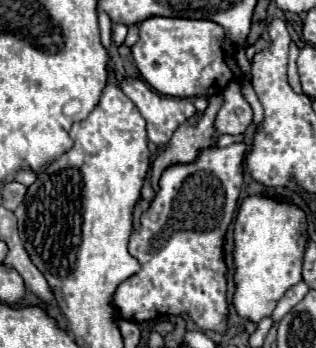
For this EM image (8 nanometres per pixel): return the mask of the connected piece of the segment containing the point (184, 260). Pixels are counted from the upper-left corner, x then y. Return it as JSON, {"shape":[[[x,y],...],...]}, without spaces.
{"shape":[[[242,142],[230,144],[226,148],[206,148],[204,152],[200,152],[200,156],[192,162],[192,164],[176,164],[170,166],[162,178],[160,178],[160,190],[156,194],[156,198],[152,200],[150,208],[142,214],[140,218],[140,226],[130,234],[130,244],[128,244],[128,252],[140,262],[140,272],[136,272],[132,278],[124,280],[116,292],[112,294],[110,306],[116,310],[116,316],[122,320],[130,320],[130,322],[148,322],[148,320],[156,320],[164,314],[190,314],[190,318],[196,322],[198,328],[202,330],[216,330],[216,332],[224,332],[226,330],[226,314],[228,314],[228,304],[226,304],[226,264],[224,264],[224,232],[228,228],[228,224],[234,218],[236,212],[236,204],[238,204],[238,196],[240,196],[240,188],[244,182],[242,176],[242,160],[246,156],[246,146]]]}

